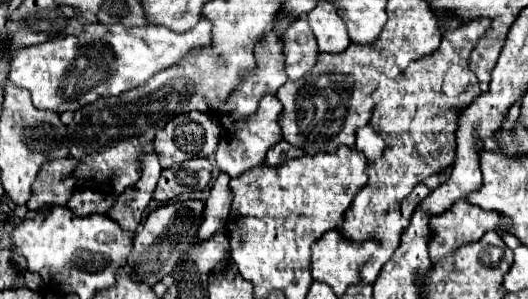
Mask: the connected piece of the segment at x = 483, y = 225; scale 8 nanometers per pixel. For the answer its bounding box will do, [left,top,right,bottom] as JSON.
[429,199,501,261]

